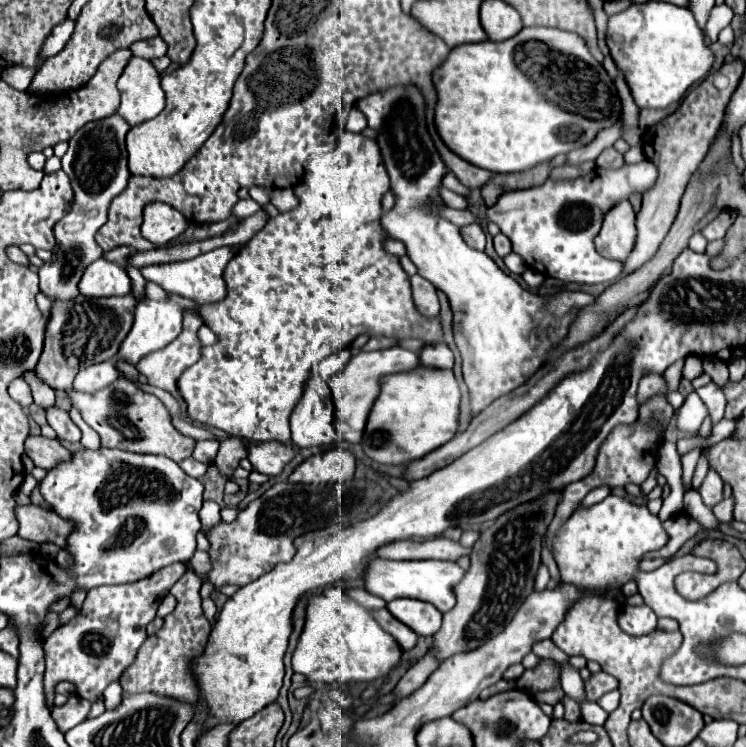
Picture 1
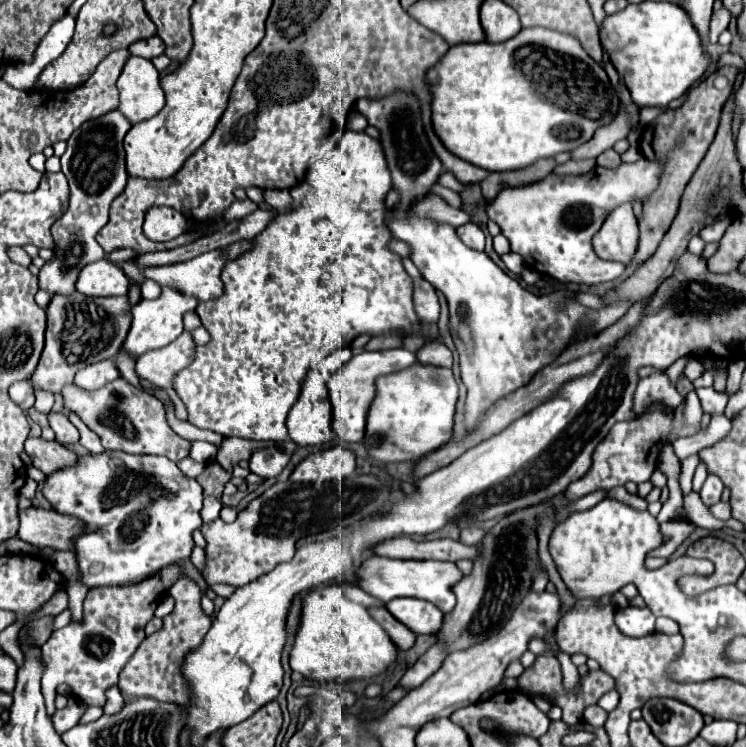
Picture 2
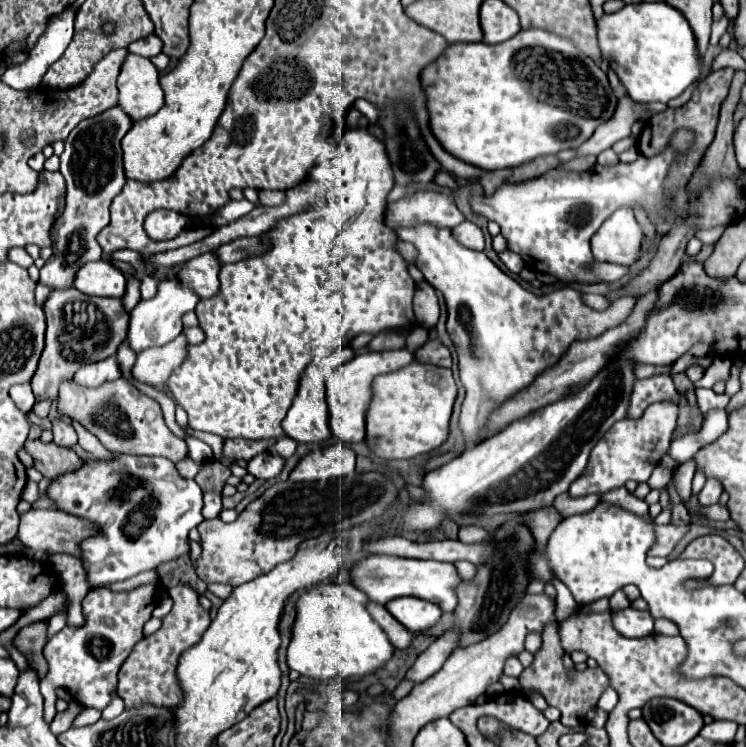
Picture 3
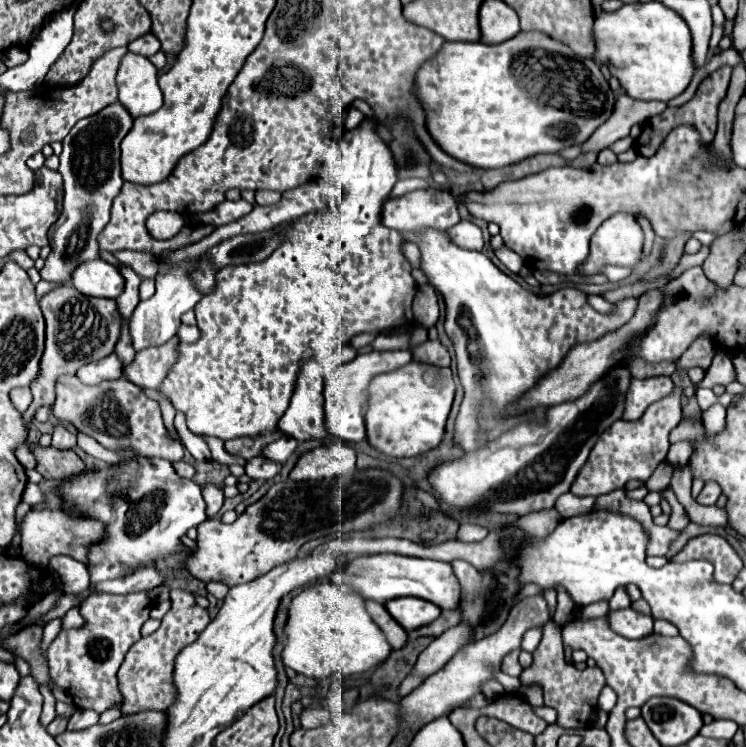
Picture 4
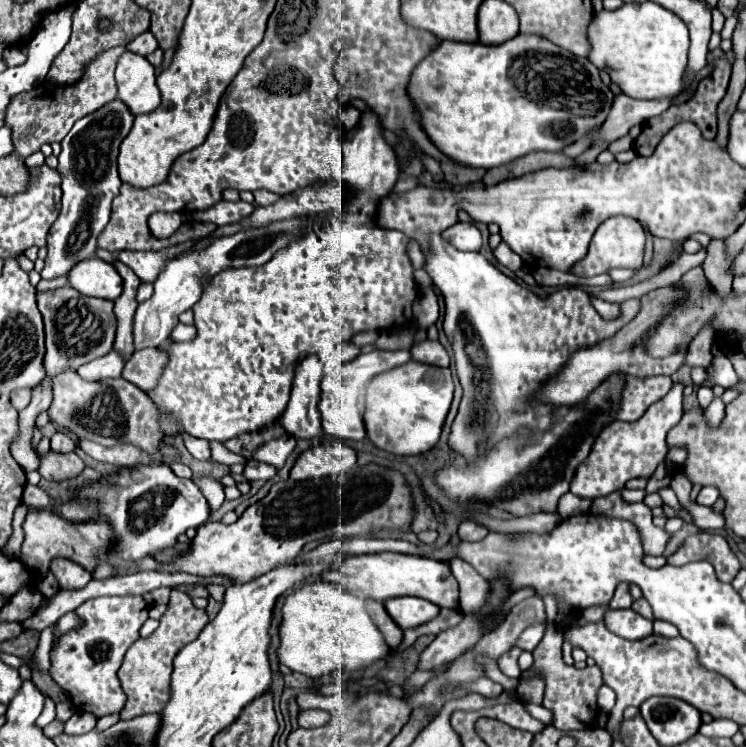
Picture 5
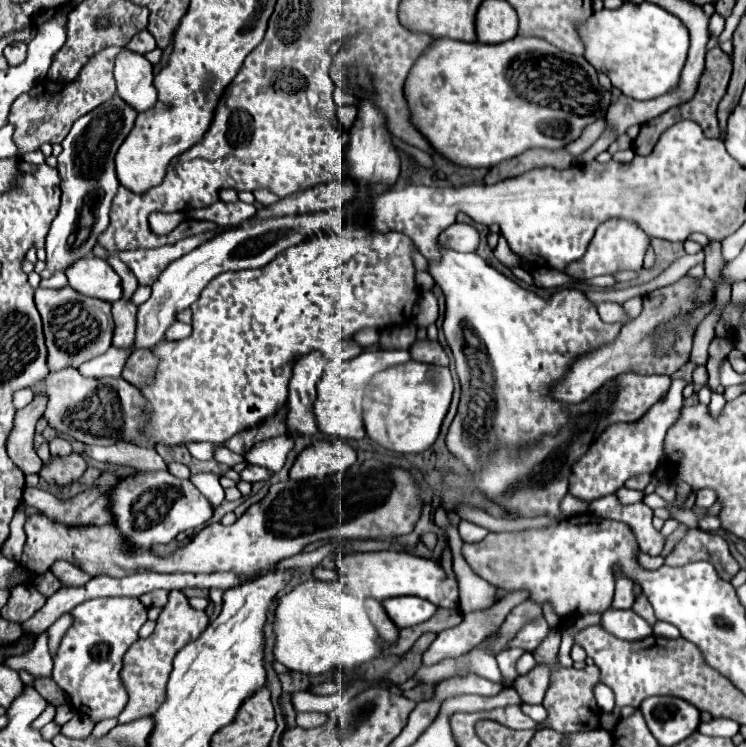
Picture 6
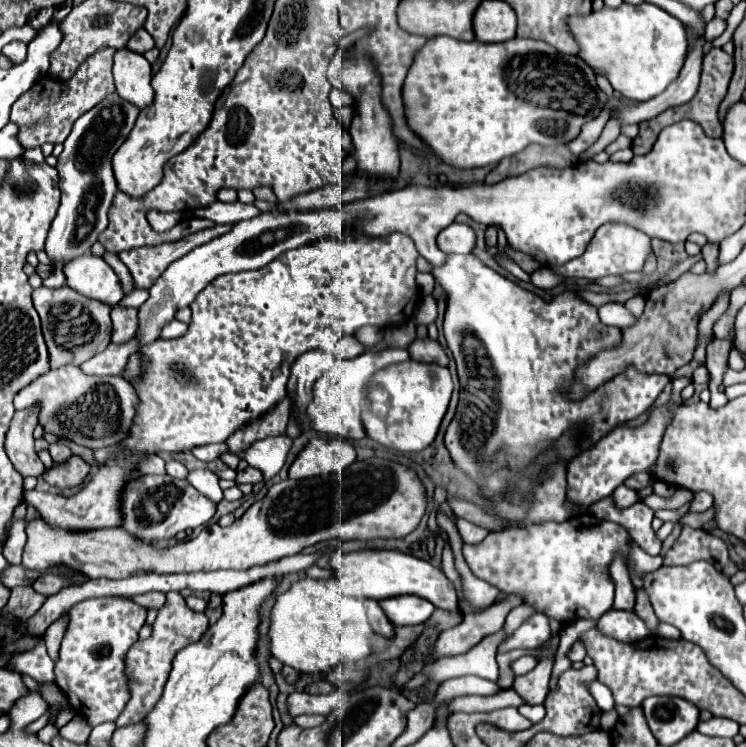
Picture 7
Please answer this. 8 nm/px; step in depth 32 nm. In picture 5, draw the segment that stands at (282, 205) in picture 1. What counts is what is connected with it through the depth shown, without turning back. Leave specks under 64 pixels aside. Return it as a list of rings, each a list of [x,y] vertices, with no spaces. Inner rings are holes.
[[[256,190],[256,192],[254,192],[254,196],[256,196],[256,204],[258,204],[258,206],[268,206],[268,204],[274,204],[274,202],[280,198],[278,194],[268,192],[268,190]]]

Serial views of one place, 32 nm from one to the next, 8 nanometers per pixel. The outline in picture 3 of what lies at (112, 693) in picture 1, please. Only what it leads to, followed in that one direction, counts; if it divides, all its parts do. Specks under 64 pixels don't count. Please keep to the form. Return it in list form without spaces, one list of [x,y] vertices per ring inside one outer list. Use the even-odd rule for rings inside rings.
[[[114,692],[112,694],[112,700],[110,700],[110,704],[102,710],[102,718],[106,718],[106,720],[110,720],[110,718],[116,718],[120,712],[124,710],[124,702],[122,702],[122,698],[118,696],[118,692]]]

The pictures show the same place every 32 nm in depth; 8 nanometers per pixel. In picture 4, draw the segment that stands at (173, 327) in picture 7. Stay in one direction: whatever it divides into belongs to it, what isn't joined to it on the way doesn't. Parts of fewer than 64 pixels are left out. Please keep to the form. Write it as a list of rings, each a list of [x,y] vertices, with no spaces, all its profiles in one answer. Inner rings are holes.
[[[180,326],[180,332],[178,332],[178,338],[182,340],[182,342],[194,342],[194,340],[198,340],[200,338],[200,330],[196,328],[196,326]]]

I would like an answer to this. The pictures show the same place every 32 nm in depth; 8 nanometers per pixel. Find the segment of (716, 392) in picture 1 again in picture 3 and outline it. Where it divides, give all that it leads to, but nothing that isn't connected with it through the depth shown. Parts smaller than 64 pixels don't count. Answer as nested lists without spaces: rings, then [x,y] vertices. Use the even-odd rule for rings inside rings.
[[[707,388],[695,389],[697,402],[700,410],[706,414],[710,410],[725,409],[726,404],[730,401],[730,396],[724,394],[716,394],[714,390]]]

